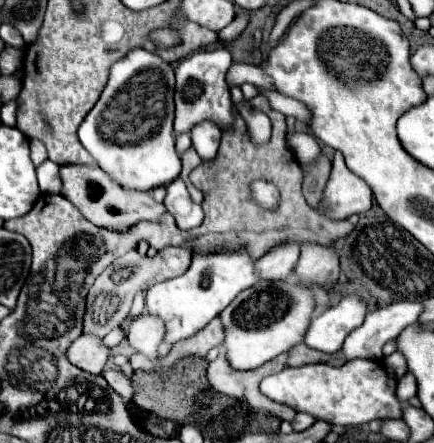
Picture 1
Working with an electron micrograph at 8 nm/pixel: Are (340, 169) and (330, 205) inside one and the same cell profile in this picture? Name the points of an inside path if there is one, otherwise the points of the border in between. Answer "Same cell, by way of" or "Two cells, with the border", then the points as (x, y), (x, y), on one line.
Same cell, by way of (334, 187)

